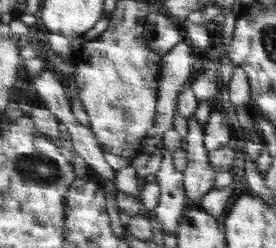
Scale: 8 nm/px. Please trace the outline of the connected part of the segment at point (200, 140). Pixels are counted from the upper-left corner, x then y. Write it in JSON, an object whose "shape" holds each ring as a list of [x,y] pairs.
{"shape":[[[195,115],[187,118],[187,130],[189,131],[187,132],[187,136],[183,139],[183,145],[187,152],[186,170],[182,173],[184,175],[183,187],[187,193],[187,207],[183,208],[183,213],[185,213],[187,209],[199,208],[205,193],[213,189],[216,177],[216,171],[209,163],[208,154],[210,151],[208,151],[204,145],[204,130],[199,127],[199,121],[195,118]]]}

